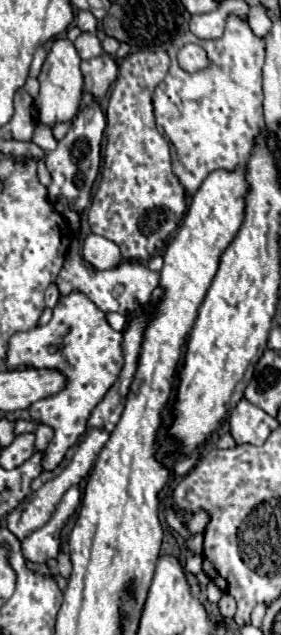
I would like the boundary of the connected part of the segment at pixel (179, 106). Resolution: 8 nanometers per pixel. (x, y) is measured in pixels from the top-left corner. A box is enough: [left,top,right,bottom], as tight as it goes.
[153,17,265,181]

